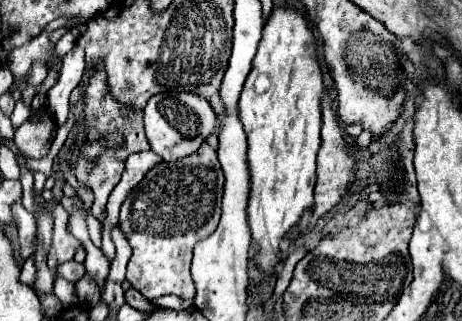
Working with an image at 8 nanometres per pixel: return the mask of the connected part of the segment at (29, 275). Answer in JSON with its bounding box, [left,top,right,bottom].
[20,259,36,287]

